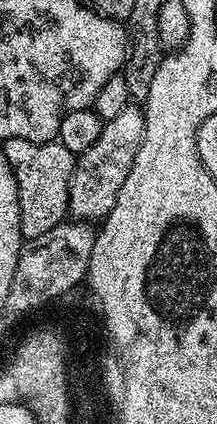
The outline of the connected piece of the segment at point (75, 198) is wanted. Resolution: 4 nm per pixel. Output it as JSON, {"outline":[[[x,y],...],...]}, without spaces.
{"outline":[[[129,105],[118,113],[118,117],[105,122],[98,141],[94,141],[94,145],[83,151],[76,161],[68,194],[68,210],[73,220],[102,221],[110,209],[114,209],[118,192],[122,190],[126,177],[130,177],[134,157],[138,157],[138,145],[142,145],[143,136],[144,113],[139,106]]]}

